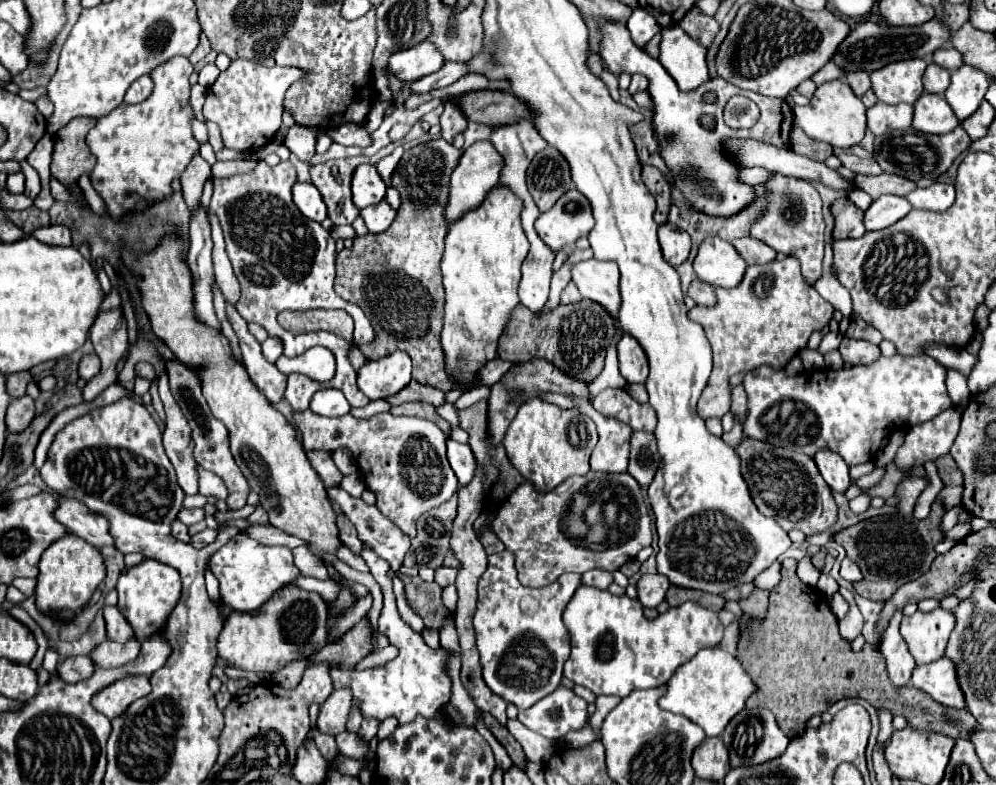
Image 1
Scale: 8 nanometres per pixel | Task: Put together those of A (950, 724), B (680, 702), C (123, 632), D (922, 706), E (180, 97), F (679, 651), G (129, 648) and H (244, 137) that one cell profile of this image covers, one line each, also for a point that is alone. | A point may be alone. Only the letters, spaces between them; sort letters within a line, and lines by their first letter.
A D
B
C
E
F
G
H

